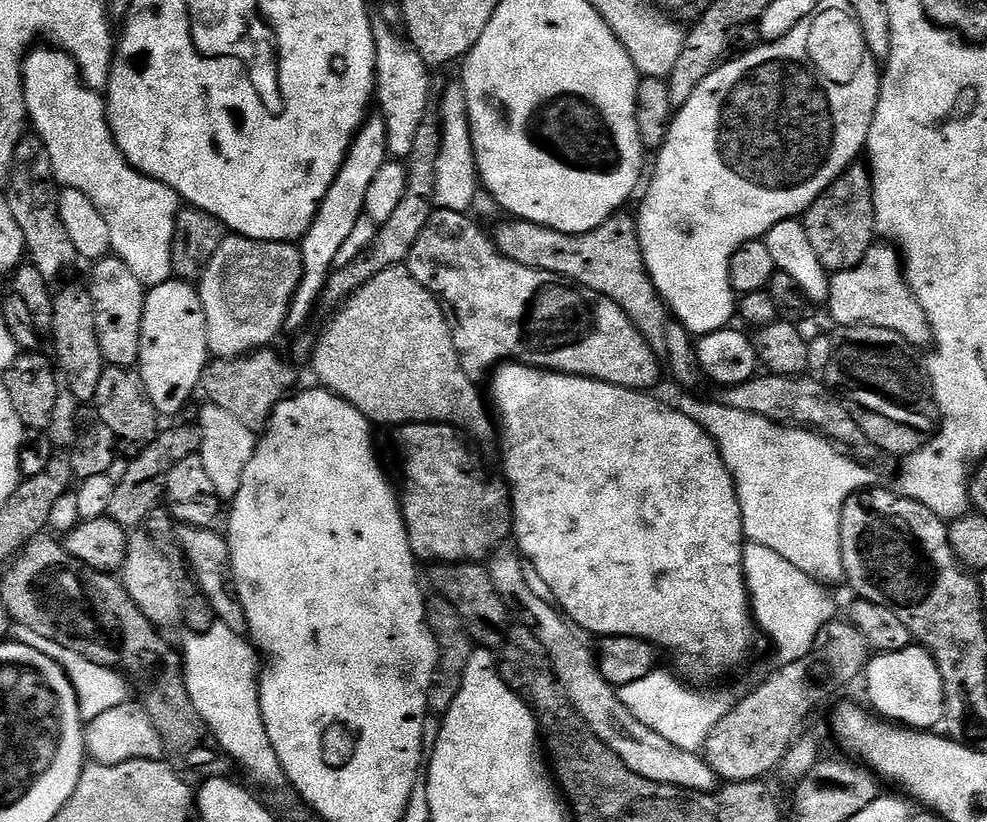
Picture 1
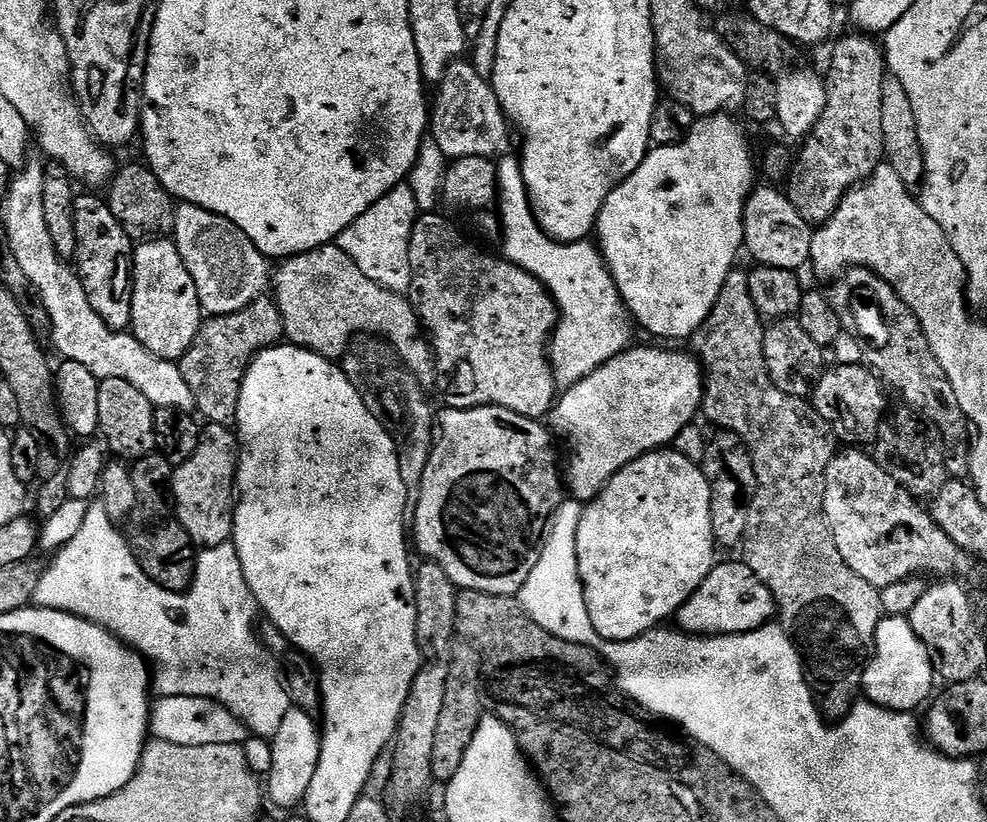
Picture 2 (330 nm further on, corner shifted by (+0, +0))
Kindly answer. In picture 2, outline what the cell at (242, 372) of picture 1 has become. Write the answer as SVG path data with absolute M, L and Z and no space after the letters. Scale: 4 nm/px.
M268 294L258 297L234 314L205 319L196 340L178 361L182 378L186 378L186 386L190 386L196 399L195 411L205 421L231 425L236 419L238 398L248 367L257 354L266 348L276 347L284 339L282 314L275 299Z

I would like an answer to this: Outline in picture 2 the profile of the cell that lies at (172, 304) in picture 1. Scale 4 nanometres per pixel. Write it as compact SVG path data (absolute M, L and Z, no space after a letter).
M153 238L137 243L132 254L131 335L139 344L146 346L150 354L176 362L196 340L201 323L198 290L175 243L168 238Z

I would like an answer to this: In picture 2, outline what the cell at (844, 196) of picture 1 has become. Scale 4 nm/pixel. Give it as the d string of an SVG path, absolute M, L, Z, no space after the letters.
M852 30L832 48L832 61L828 64L826 83L828 97L826 108L814 125L813 130L803 141L804 149L795 157L786 176L786 195L788 201L802 214L809 226L825 224L838 210L846 193L865 183L875 168L881 167L884 160L884 143L882 142L882 86L886 79L886 57L884 49L876 44L871 35Z

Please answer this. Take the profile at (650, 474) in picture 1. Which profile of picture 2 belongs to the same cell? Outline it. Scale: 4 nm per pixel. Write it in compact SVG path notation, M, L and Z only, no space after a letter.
M661 450L647 452L642 458L630 462L610 482L599 496L587 505L580 519L578 534L576 535L576 553L578 554L578 570L580 571L580 584L584 588L586 610L590 614L590 622L594 626L600 640L633 640L642 634L651 632L653 628L671 621L676 611L692 597L702 586L702 582L710 574L710 570L717 563L718 545L712 533L712 515L710 514L710 482L706 482L703 467L697 461L686 458L675 450Z

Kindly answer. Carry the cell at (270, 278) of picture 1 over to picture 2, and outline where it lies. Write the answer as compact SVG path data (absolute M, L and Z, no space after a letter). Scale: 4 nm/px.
M177 203L174 243L194 278L200 307L209 317L234 314L269 291L269 257L259 252L234 222L193 204Z

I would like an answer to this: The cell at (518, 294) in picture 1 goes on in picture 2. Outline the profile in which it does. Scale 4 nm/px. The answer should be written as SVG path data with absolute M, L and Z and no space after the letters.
M440 215L416 217L410 234L412 285L406 295L426 329L436 362L438 385L444 391L443 403L449 408L505 408L531 420L543 421L558 399L558 385L546 351L556 330L556 302L530 273L499 255L491 256L467 244L463 234Z

